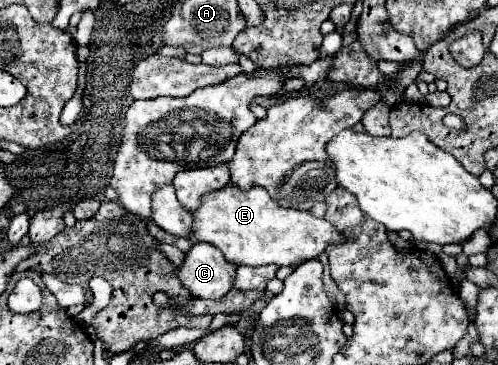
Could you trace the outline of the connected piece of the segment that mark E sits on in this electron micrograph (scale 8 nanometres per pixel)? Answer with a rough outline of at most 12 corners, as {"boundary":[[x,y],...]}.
{"boundary":[[265,188],[203,198],[195,240],[227,262],[297,268],[345,236]]}

